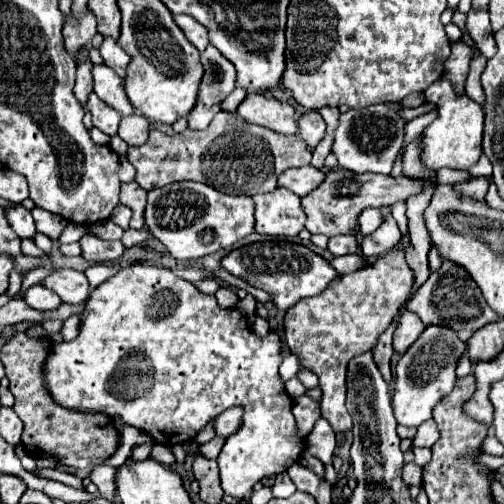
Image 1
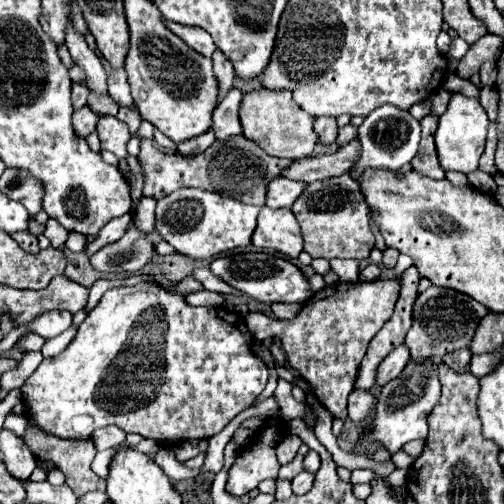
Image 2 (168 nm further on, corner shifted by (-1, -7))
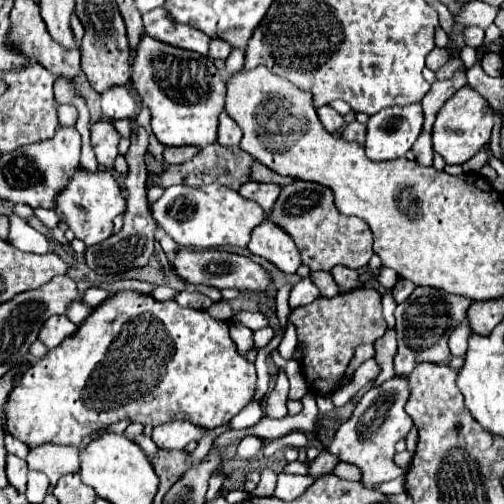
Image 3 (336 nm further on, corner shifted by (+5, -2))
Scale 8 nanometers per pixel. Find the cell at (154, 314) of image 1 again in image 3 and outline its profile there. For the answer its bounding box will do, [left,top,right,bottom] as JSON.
[4,289,256,447]

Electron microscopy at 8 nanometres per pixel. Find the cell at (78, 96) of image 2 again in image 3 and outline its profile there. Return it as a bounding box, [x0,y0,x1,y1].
[58,105,78,125]

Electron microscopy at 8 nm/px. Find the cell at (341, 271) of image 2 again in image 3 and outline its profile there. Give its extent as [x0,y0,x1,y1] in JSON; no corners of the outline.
[330,265,360,293]

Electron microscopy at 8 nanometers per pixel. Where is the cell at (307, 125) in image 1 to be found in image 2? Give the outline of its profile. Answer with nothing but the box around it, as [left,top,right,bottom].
[314,116,338,144]

